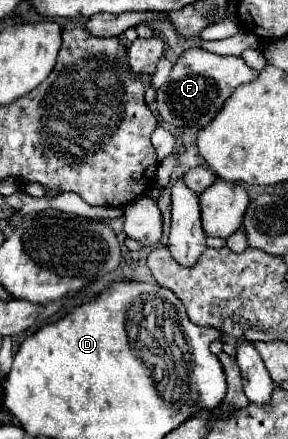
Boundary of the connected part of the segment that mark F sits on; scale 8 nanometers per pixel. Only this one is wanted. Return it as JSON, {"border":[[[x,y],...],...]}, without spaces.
{"border":[[[198,47],[182,51],[172,67],[166,87],[156,89],[156,111],[160,119],[172,127],[206,127],[222,109],[230,93],[242,85],[256,79],[256,73],[244,63],[242,57],[222,57]]]}

